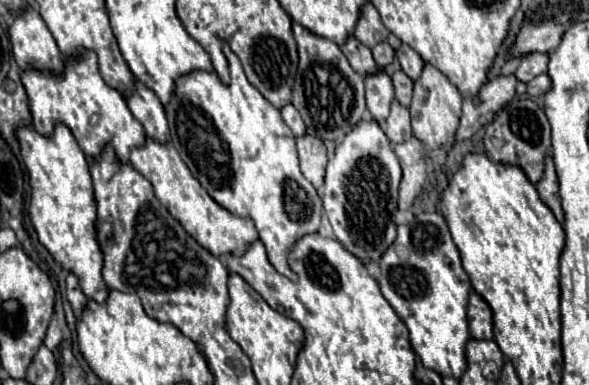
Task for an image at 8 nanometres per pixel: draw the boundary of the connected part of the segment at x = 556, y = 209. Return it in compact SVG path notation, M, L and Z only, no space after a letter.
M551 157L545 159L545 173L543 173L543 179L537 183L537 193L549 205L549 209L553 211L557 221L563 223L563 209L559 203L559 179L557 179L555 165L553 165Z

